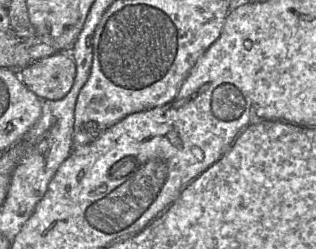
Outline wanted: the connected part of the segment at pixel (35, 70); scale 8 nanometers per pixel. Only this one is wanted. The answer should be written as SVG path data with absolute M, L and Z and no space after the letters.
M55 52L18 70L25 86L42 100L59 100L71 89L76 64L71 54Z

